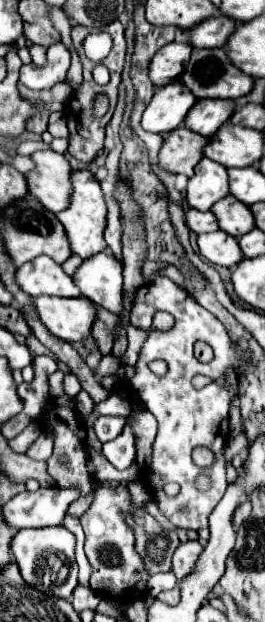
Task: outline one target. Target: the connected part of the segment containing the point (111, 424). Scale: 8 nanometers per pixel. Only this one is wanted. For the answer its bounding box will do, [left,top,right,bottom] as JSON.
[93,416,125,442]

